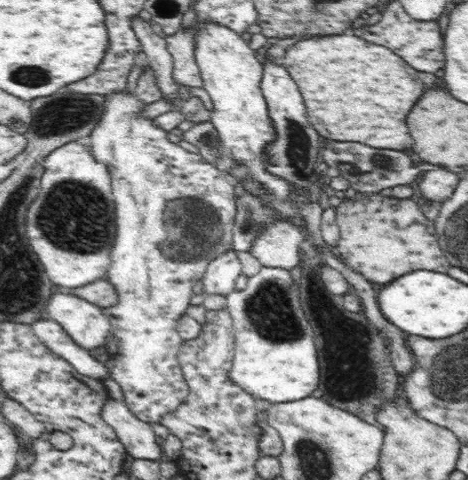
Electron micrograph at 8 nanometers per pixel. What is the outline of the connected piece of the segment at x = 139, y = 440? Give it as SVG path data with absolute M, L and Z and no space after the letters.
M110 398L104 404L101 417L116 431L120 442L127 448L127 454L132 458L162 459L163 450L156 443L152 427L132 413L124 401Z

